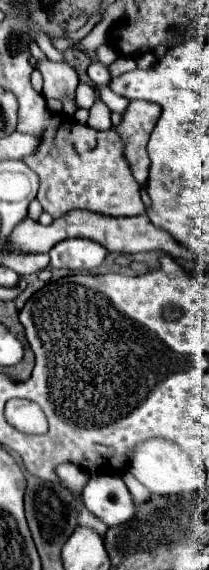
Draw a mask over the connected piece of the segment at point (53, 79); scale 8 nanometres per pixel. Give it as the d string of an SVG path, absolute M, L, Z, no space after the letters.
M49 58L37 60L35 68L43 76L43 96L61 100L63 112L75 112L77 106L73 102L73 94L79 84L77 72L67 62L53 62Z

